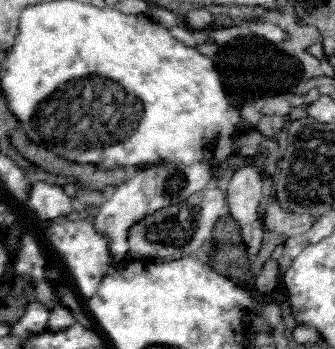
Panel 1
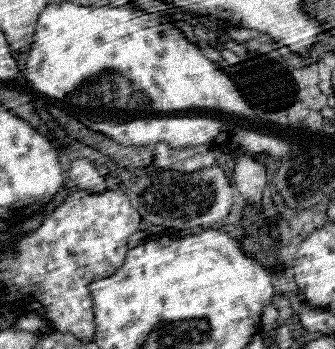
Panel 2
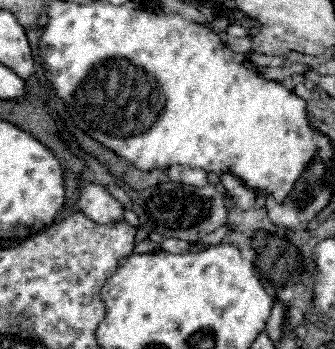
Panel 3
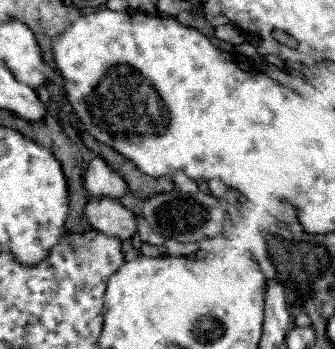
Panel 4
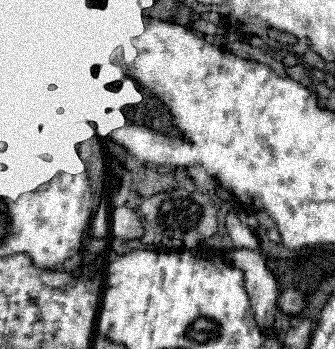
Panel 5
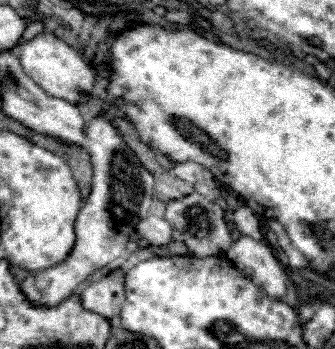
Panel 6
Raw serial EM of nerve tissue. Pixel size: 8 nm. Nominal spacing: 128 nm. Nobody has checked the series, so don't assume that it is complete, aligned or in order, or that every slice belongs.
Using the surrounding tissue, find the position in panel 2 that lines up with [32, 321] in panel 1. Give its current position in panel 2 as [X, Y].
[21, 320]

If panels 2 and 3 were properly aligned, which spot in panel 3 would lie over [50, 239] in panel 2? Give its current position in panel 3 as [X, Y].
[48, 253]

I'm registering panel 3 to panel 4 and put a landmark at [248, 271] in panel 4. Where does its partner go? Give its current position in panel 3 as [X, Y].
[247, 277]

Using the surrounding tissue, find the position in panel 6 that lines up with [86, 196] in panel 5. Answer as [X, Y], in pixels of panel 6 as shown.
[72, 195]

